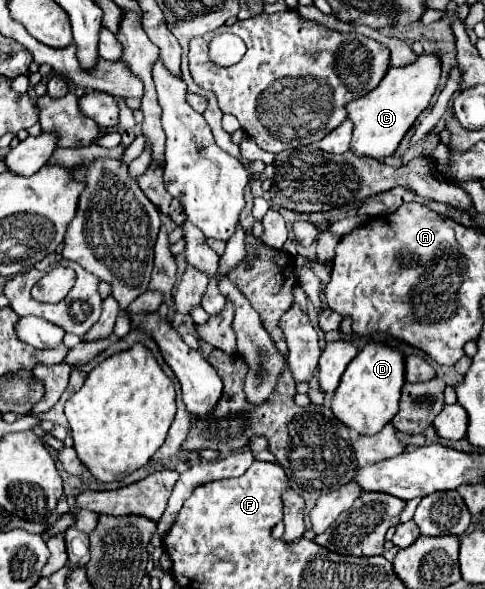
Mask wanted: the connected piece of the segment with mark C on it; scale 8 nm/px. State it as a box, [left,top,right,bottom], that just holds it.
[320,54,440,160]

